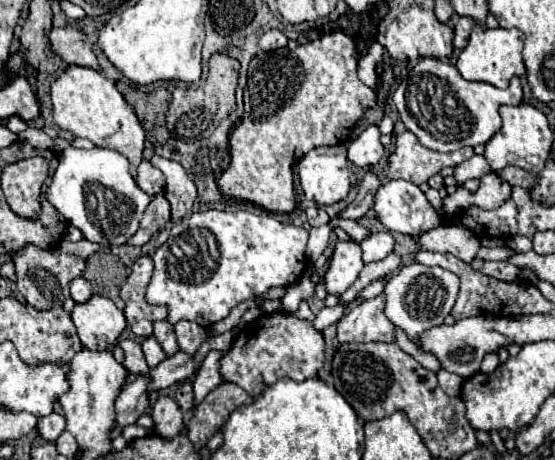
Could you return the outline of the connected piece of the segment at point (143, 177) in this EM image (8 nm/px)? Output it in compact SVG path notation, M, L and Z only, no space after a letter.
M146 159L140 163L138 167L138 187L148 193L148 195L158 195L158 193L164 193L164 187L166 187L166 179L162 175L160 169L152 167Z

